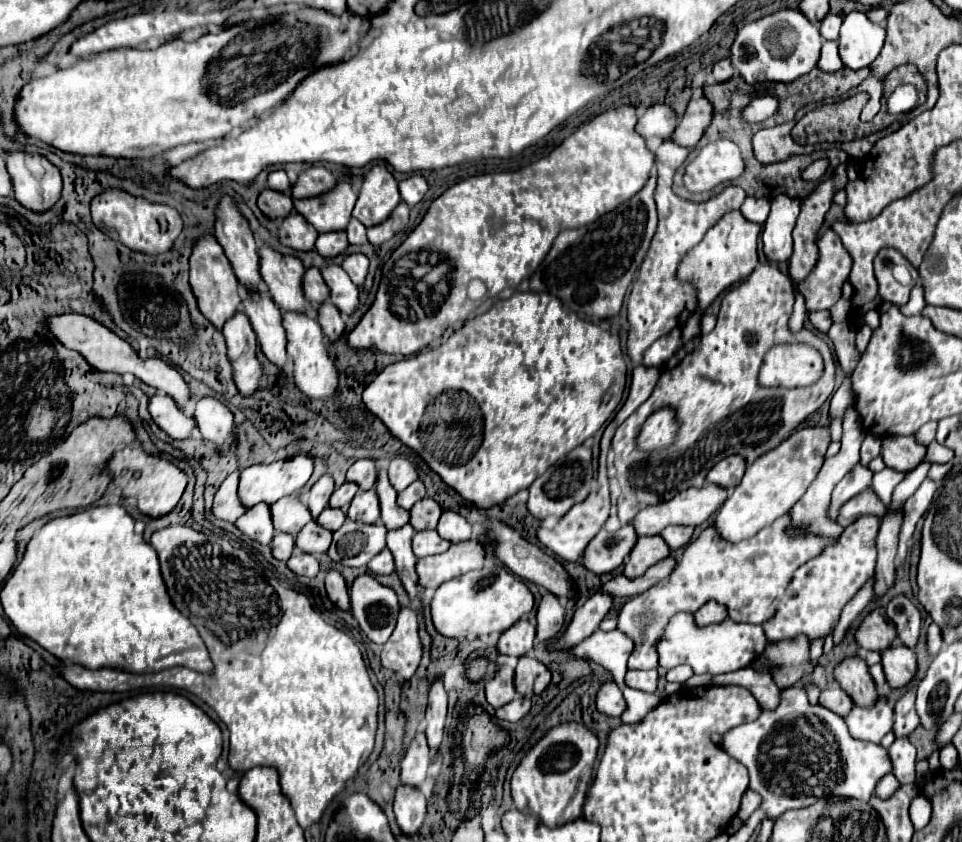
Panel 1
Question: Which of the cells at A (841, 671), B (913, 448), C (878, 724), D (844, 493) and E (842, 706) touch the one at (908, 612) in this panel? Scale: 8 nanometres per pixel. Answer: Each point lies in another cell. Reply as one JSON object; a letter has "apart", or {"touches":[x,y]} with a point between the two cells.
{"A":"apart","B":"apart","C":"apart","D":"apart","E":"apart"}

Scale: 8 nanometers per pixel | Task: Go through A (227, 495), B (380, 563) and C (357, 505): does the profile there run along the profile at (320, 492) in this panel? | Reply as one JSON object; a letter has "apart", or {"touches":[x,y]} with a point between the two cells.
{"A":"apart","B":"apart","C":"apart"}

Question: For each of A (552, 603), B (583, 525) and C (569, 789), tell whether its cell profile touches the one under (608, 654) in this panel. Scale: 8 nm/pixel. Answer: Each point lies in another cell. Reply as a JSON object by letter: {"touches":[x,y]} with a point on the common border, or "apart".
{"A":"apart","B":"apart","C":"apart"}

